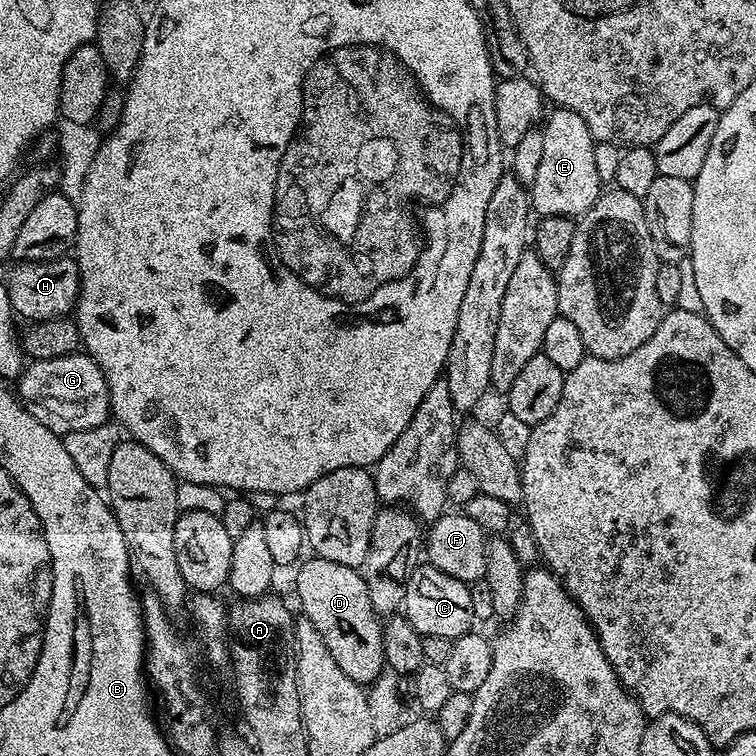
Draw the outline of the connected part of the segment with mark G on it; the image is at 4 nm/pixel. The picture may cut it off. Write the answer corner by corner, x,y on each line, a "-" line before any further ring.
83,351
71,356
32,360
18,377
18,399
25,408
61,438
71,431
89,430
109,423
112,403
102,370

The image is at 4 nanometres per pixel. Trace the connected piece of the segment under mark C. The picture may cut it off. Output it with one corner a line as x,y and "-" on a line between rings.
421,563
414,574
410,574
410,582
406,582
402,615
421,636
437,636
453,641
456,637
463,636
474,624
470,587
458,578
450,578
450,574
442,574
442,570
438,570
433,564

